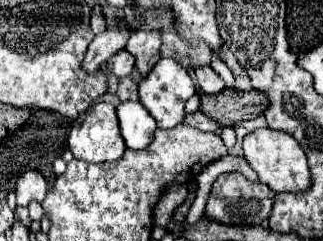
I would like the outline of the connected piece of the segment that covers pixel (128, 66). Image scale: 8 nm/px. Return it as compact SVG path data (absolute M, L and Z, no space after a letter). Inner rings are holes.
M119 50L109 62L107 62L107 68L109 72L113 72L115 76L123 78L123 76L129 76L135 68L135 56L127 50Z

